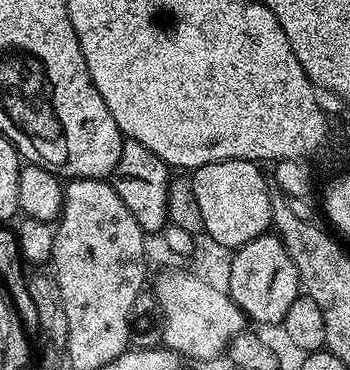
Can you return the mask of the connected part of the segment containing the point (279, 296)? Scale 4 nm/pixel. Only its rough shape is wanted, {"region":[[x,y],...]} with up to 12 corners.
{"region":[[278,234],[237,247],[230,299],[251,323],[281,323],[300,296]]}

